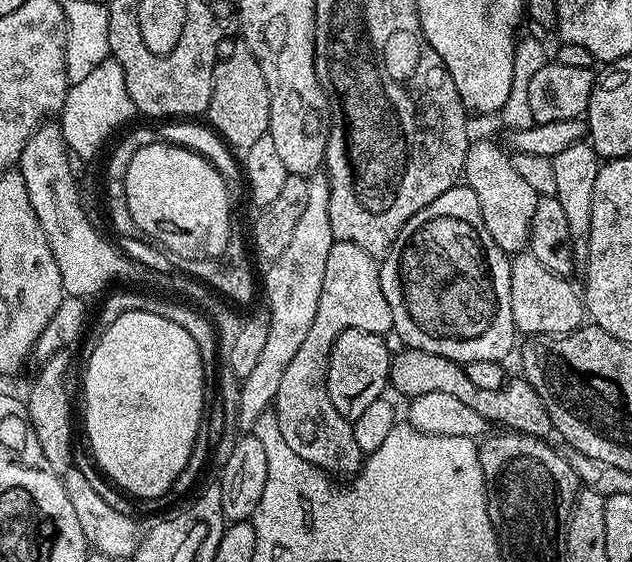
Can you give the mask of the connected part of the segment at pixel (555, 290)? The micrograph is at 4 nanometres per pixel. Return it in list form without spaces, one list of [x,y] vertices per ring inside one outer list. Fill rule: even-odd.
[[[517,253],[510,262],[510,313],[517,332],[524,337],[559,337],[580,330],[586,319],[582,295],[568,284],[562,275],[555,275],[538,257],[530,253]]]

